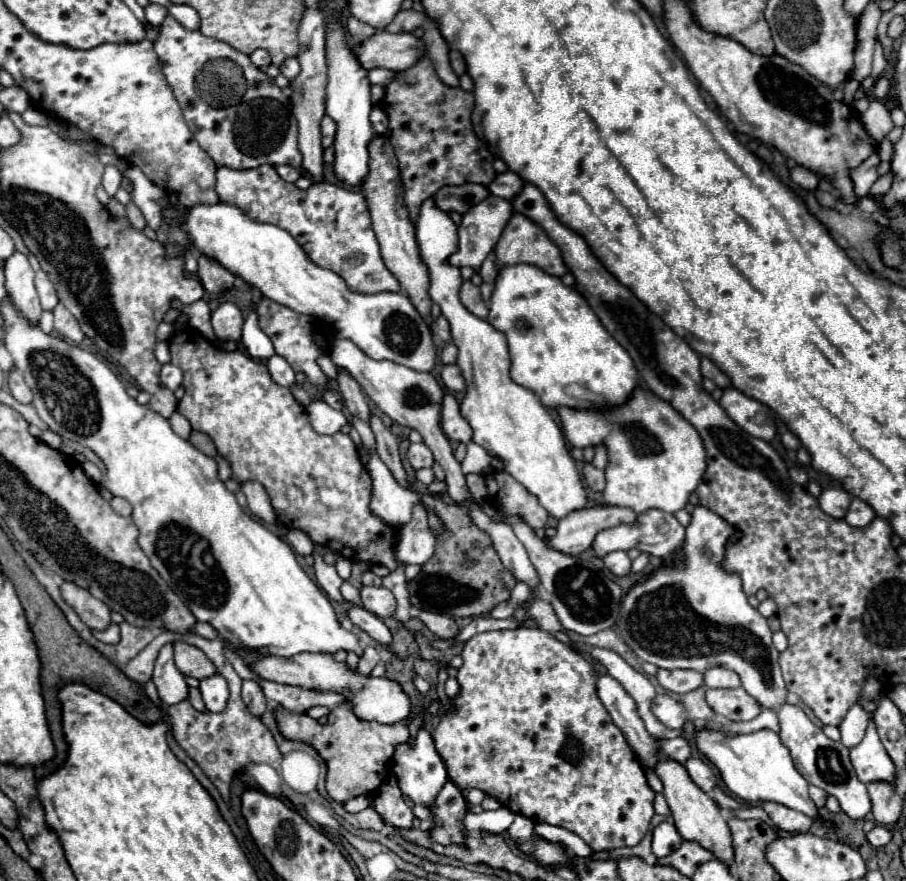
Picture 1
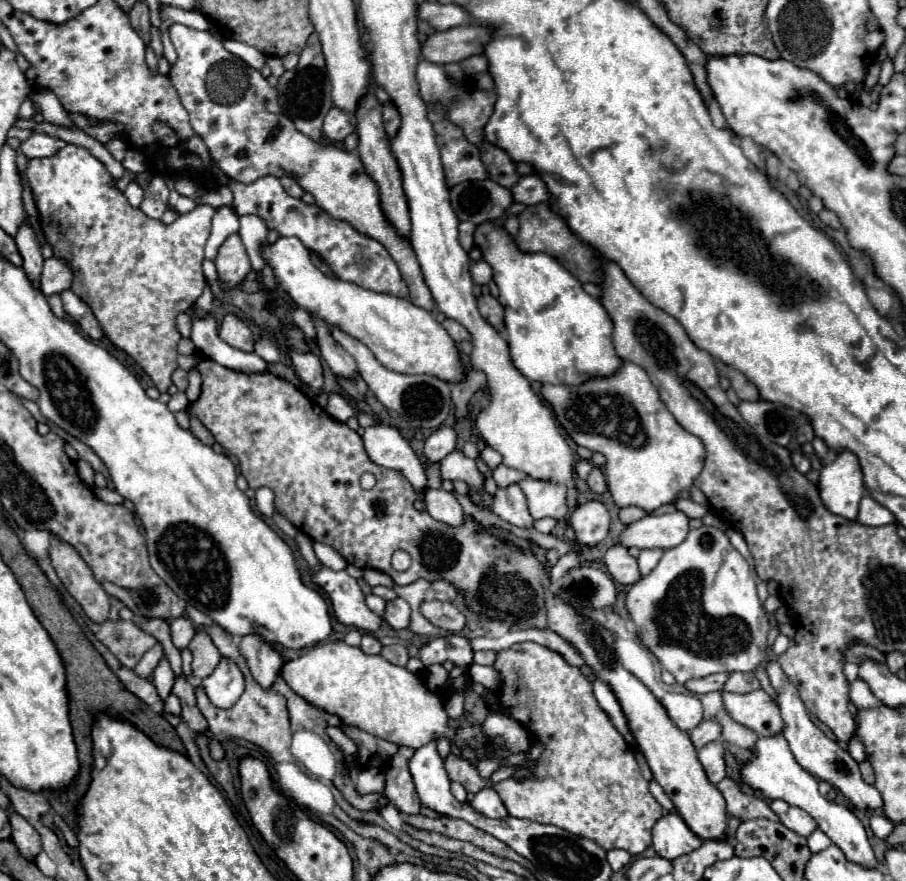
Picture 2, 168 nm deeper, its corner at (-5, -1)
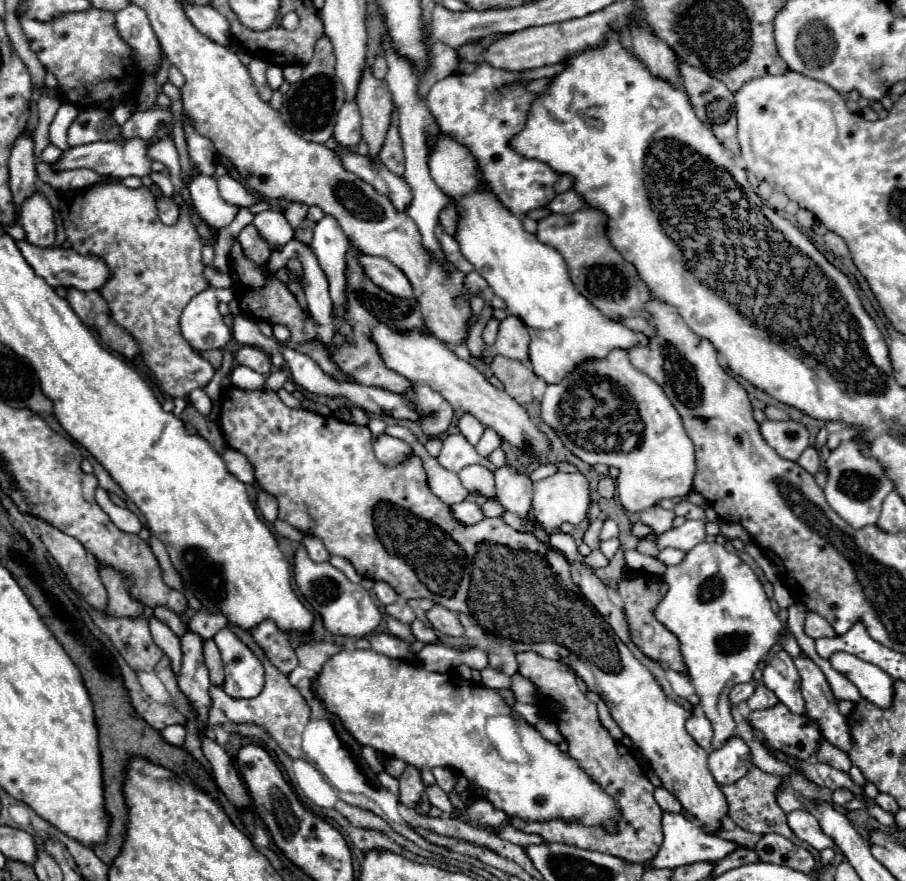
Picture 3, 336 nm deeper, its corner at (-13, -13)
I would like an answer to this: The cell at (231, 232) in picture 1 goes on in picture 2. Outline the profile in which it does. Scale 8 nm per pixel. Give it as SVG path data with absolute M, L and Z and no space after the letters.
M280 236L276 242L266 242L260 250L266 266L272 268L274 272L274 280L276 284L284 290L284 294L302 310L314 314L316 318L324 320L330 326L340 328L342 332L354 336L356 340L360 340L362 344L366 344L370 348L370 352L374 354L374 358L384 364L388 370L400 372L400 374L430 374L430 376L440 376L440 380L448 380L448 382L462 382L464 372L462 372L462 364L460 364L460 356L458 356L458 348L454 344L454 340L448 336L448 332L434 320L432 312L412 304L410 300L392 296L388 292L372 292L368 288L362 288L354 282L346 282L340 280L336 276L328 276L324 274L314 262L310 252L304 248L304 244L298 238L284 238Z

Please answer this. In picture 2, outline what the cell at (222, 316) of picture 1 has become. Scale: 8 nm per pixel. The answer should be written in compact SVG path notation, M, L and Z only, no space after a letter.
M236 314L224 316L224 320L220 324L220 338L224 342L228 342L230 346L244 350L244 352L252 352L252 348L254 348L254 336L252 336L248 324Z

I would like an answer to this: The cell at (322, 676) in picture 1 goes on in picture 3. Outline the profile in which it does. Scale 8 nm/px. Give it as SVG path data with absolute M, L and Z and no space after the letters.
M342 650L332 656L322 674L316 678L316 694L322 698L324 706L334 712L344 728L352 732L352 736L362 744L370 746L386 756L400 758L402 762L422 768L444 766L460 772L472 786L480 790L480 796L488 800L494 808L506 812L508 818L520 818L524 822L550 822L550 820L564 820L564 822L578 822L586 826L602 826L606 832L618 832L620 810L614 798L596 782L592 780L580 764L570 758L566 752L560 752L558 744L548 740L524 740L526 748L532 754L530 764L510 764L504 762L492 742L486 738L484 724L488 716L494 714L512 714L512 708L504 702L498 690L486 688L472 680L458 678L458 696L452 674L430 672L422 664L394 660L374 650Z

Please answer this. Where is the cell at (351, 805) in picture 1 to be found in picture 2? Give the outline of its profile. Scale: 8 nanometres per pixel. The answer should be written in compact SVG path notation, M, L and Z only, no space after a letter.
M376 768L356 772L350 778L358 794L382 794L384 792L384 774Z

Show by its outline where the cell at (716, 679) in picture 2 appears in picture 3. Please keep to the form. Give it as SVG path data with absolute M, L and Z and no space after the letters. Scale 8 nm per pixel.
M746 682L746 684L736 684L730 692L730 700L732 704L738 704L738 702L744 702L748 700L752 694L754 694L754 688L756 688L756 682Z

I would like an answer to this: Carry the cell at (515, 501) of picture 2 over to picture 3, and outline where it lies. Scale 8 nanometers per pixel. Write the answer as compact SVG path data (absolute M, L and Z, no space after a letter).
M502 466L494 472L498 502L518 516L528 516L532 502L532 482L526 474L512 466Z

